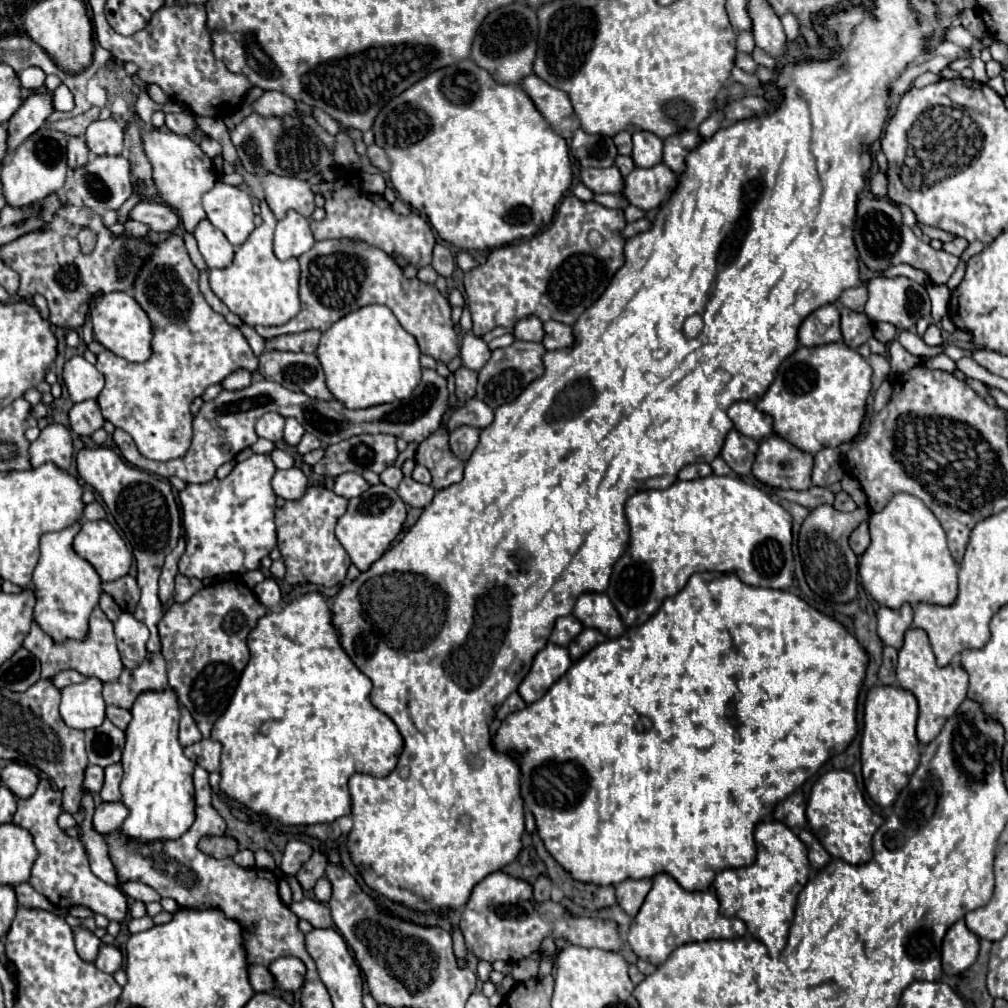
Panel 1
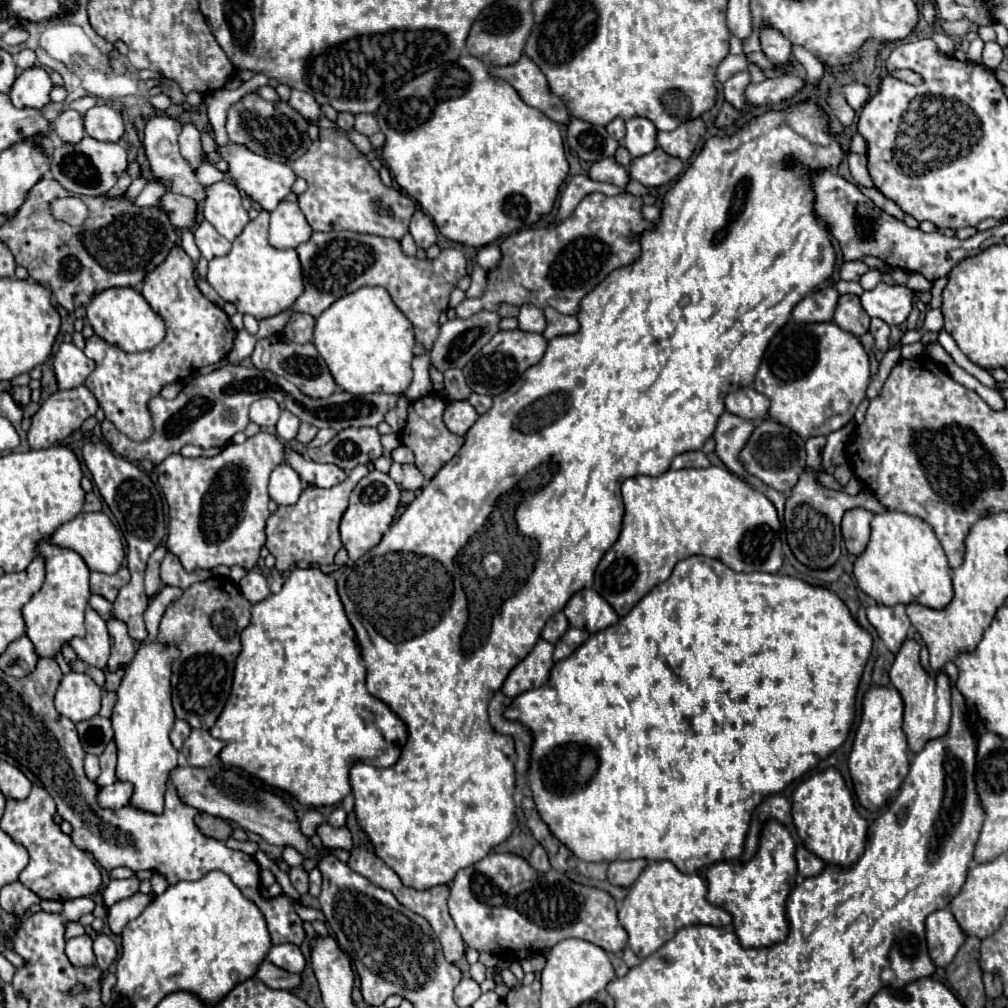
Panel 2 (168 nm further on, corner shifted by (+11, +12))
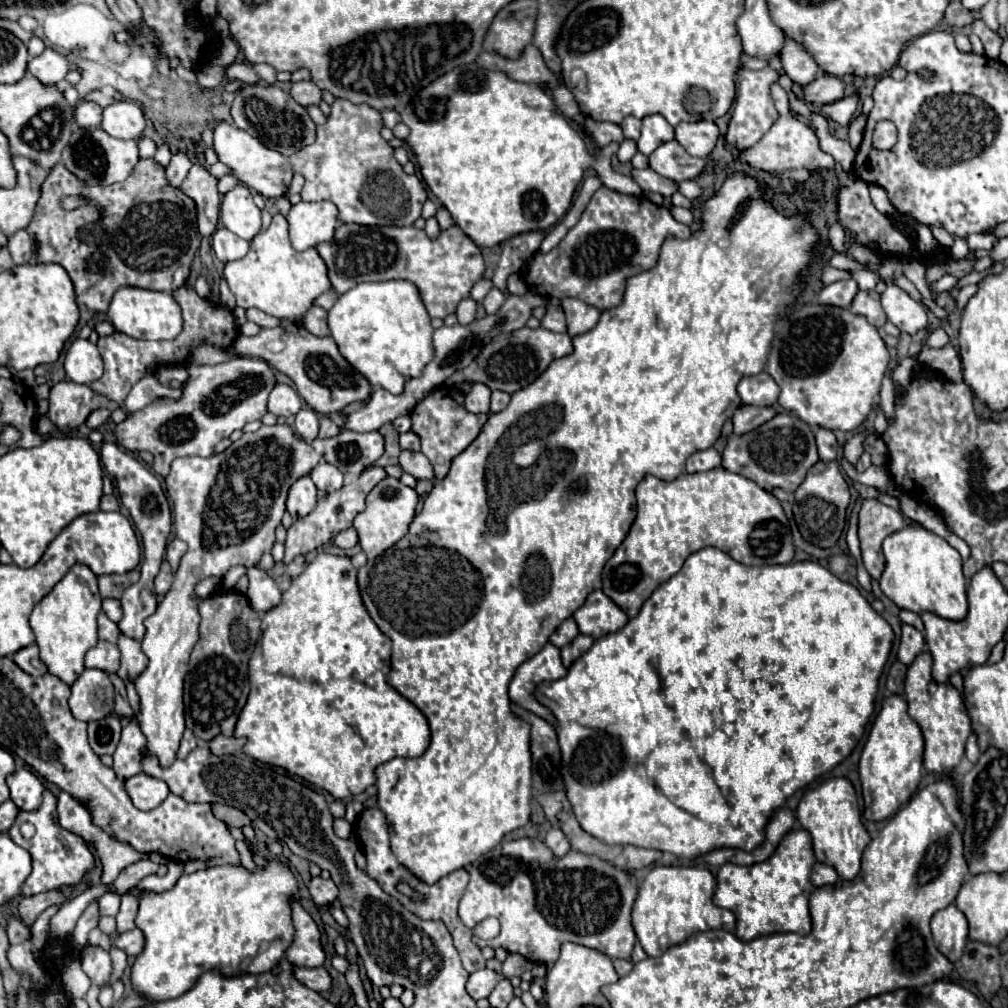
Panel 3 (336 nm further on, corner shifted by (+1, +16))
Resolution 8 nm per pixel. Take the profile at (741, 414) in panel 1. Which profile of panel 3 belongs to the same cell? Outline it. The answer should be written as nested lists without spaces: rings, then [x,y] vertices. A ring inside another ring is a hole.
[[[767,372],[743,378],[737,386],[737,392],[741,402],[751,406],[773,406],[779,398],[779,388]]]

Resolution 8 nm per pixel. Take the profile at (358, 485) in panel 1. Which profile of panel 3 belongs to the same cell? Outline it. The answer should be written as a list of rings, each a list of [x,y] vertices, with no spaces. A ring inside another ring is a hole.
[[[319,462],[317,468],[313,468],[313,472],[311,472],[311,480],[323,492],[333,492],[343,486],[341,470],[333,468],[333,464],[329,464],[329,462]]]

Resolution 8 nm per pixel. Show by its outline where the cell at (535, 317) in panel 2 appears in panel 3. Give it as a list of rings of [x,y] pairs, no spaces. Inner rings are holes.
[[[547,304],[547,312],[541,320],[541,326],[551,330],[551,332],[565,332],[567,326],[565,326],[565,314],[561,310],[561,306],[553,306],[553,304]]]

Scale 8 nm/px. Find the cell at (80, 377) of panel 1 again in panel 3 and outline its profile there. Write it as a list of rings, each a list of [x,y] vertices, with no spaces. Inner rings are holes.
[[[77,338],[65,354],[67,378],[79,384],[91,384],[103,374],[103,358],[95,344]]]

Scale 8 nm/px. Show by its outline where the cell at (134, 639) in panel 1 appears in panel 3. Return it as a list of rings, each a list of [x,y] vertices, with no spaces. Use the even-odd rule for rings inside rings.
[[[125,634],[119,636],[119,650],[121,650],[121,666],[117,670],[117,676],[125,682],[135,680],[147,666],[147,656],[141,650],[141,644]]]

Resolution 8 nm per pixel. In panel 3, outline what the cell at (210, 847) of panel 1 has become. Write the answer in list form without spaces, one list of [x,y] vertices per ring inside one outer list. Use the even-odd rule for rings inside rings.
[[[213,804],[213,816],[223,820],[231,828],[243,828],[249,824],[249,818],[241,810],[231,808],[227,804]]]

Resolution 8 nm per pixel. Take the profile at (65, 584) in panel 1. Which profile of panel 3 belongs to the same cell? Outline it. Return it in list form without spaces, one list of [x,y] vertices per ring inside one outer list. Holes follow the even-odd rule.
[[[75,564],[53,586],[53,590],[35,604],[29,616],[29,624],[41,652],[41,660],[47,664],[51,674],[61,678],[69,686],[85,670],[83,666],[85,652],[97,644],[97,614],[99,612],[101,612],[101,596],[97,590],[97,576],[91,572],[89,566]]]

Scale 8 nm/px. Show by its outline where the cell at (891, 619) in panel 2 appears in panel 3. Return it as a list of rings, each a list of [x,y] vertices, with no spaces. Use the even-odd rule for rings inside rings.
[[[901,624],[901,642],[899,642],[899,652],[897,652],[899,660],[909,666],[913,658],[925,650],[923,646],[925,646],[923,634],[909,624]]]

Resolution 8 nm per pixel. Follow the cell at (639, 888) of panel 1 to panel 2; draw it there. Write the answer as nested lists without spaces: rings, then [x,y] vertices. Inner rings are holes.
[[[615,860],[609,864],[607,880],[615,886],[629,888],[639,878],[639,872],[645,866],[647,866],[647,860]]]

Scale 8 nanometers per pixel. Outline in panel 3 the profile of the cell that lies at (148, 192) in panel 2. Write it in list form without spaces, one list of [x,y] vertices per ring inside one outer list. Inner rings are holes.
[[[177,152],[177,154],[171,158],[171,164],[169,164],[167,170],[165,170],[165,178],[169,180],[169,186],[171,186],[171,188],[179,188],[181,182],[185,180],[185,176],[187,176],[187,172],[189,172],[191,166],[193,166],[193,164],[189,162],[189,158],[187,158],[185,154]]]

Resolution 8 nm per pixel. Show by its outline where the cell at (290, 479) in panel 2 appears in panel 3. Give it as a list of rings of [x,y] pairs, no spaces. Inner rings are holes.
[[[301,476],[293,488],[289,488],[289,496],[287,496],[287,512],[293,518],[301,518],[307,516],[317,504],[317,488],[311,480],[311,476]]]

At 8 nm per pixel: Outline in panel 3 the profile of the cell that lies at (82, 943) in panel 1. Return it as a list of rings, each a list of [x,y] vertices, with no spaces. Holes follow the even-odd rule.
[[[85,946],[81,952],[81,966],[93,984],[105,984],[111,974],[111,956],[99,946]]]

